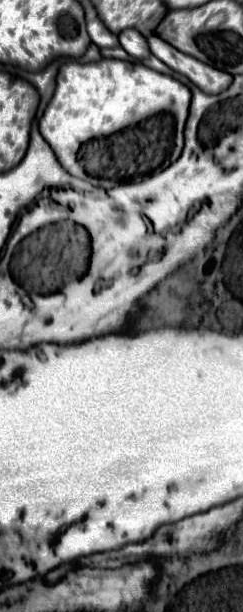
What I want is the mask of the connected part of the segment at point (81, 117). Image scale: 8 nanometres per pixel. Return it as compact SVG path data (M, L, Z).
M101 59L95 63L63 63L57 79L55 93L39 119L39 131L45 141L53 147L61 167L79 179L85 179L97 187L113 187L111 179L89 177L77 163L79 147L95 137L113 135L129 125L135 125L147 117L153 117L161 111L171 113L175 119L187 119L191 101L191 91L177 79L157 73L141 63L119 61L119 59Z

